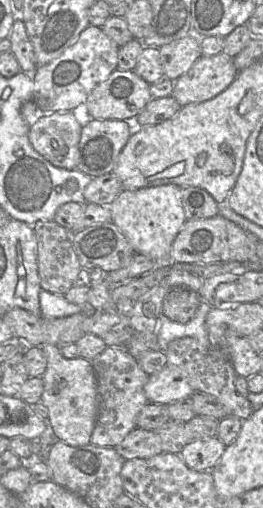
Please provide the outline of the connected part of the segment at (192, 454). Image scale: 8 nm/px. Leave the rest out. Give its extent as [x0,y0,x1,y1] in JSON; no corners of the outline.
[179,437,226,473]

